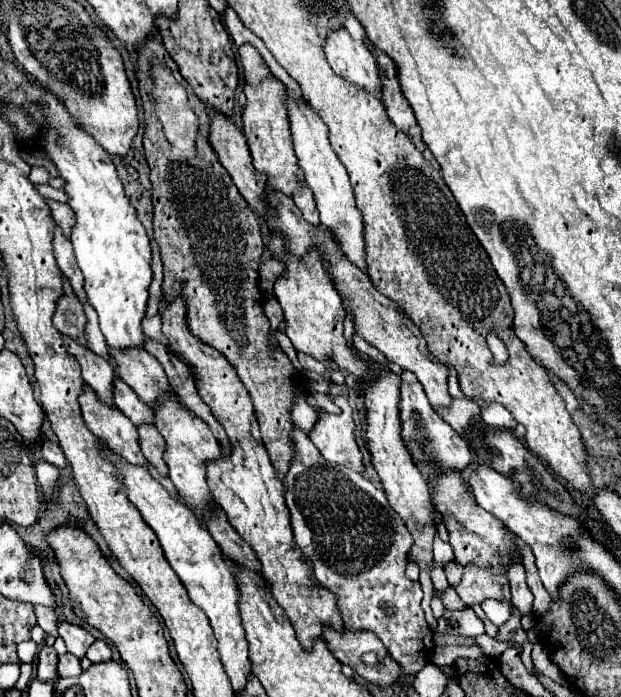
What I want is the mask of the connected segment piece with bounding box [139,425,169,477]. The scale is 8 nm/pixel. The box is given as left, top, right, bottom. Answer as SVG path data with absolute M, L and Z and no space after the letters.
M139 425L139 435L141 435L141 449L147 457L147 461L165 477L169 477L169 467L163 459L165 453L165 439L161 433L155 429L155 425Z

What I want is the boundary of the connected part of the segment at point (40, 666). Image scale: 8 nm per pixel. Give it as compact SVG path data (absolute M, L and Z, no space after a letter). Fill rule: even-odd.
M43 647L39 651L39 661L37 661L37 679L49 681L57 677L57 651L53 647Z

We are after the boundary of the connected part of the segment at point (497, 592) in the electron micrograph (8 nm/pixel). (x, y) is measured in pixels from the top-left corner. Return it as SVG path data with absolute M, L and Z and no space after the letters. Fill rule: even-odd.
M467 565L463 573L463 581L455 589L467 607L481 605L485 599L497 599L503 603L511 603L507 577L491 575L491 571L483 571L481 567Z

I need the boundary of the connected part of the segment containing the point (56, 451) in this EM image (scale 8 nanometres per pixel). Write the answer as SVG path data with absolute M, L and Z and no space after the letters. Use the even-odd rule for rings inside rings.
M43 441L41 453L43 453L43 457L45 457L51 465L55 465L55 467L59 467L59 469L63 469L63 467L67 465L67 459L65 459L61 447L55 445L55 443L51 443L51 441Z

